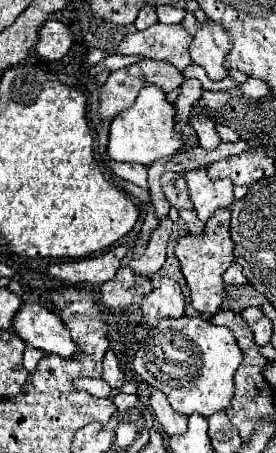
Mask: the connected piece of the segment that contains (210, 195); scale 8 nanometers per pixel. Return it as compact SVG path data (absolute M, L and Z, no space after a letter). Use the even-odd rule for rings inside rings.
M204 168L184 172L184 178L186 178L188 190L190 190L190 198L194 202L194 208L198 212L198 218L202 222L206 222L216 210L232 206L232 202L234 202L232 182L228 182L228 180L212 182L206 176Z

